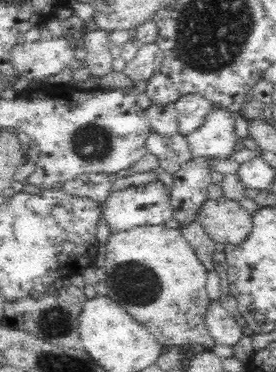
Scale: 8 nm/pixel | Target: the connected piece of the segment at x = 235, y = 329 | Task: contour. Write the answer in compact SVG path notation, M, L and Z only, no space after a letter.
M210 300L209 308L205 312L205 325L207 325L215 344L232 347L243 336L242 327L235 321L233 315L222 307L219 301Z

